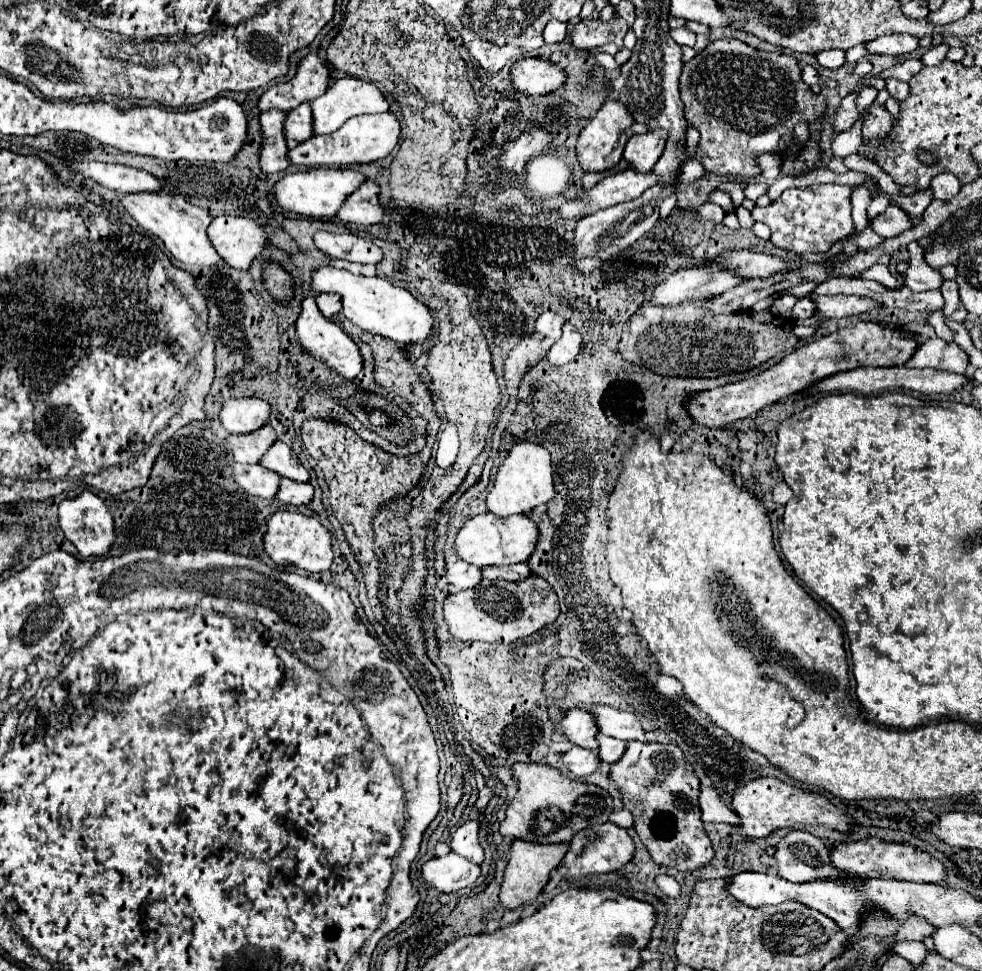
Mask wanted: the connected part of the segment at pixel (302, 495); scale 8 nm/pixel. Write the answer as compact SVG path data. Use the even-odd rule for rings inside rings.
M283 478L281 488L279 488L275 498L283 504L291 504L297 508L309 506L309 502L313 500L313 486L311 484L299 484L299 482Z

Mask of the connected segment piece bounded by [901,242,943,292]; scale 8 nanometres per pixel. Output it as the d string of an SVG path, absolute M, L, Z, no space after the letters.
M911 242L907 246L909 254L911 254L911 260L909 260L909 268L901 274L903 280L905 280L905 286L913 292L923 292L923 290L935 290L941 286L943 278L941 274L931 268L925 258L923 258L923 252L921 252L921 246L917 242Z

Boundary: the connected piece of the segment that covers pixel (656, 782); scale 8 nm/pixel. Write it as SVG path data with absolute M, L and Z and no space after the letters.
M627 742L627 750L619 762L611 766L611 778L623 792L623 804L633 814L635 832L645 844L651 858L667 868L677 868L681 872L699 870L713 858L711 840L701 822L699 810L699 778L693 772L693 766L685 760L681 748L677 744L643 744L643 742Z

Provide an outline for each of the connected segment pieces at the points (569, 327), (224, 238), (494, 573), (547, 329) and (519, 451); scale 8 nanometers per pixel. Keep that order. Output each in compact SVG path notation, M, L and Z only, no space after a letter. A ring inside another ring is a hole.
M565 324L563 326L563 336L549 348L547 352L547 360L553 366L563 366L567 362L571 362L579 352L581 352L581 334L573 324Z
M243 218L243 226L231 232L213 232L213 224L209 226L209 240L219 252L219 256L235 270L247 270L251 260L259 256L263 246L267 244L265 230L249 218Z
M527 562L513 564L513 566L483 568L483 572L485 572L485 578L491 578L491 580L509 580L509 582L519 582L519 580L531 576L531 568L529 568Z
M543 312L535 322L535 330L547 338L557 340L559 338L559 316L553 312Z
M519 442L511 448L507 458L499 466L495 486L487 496L487 508L495 516L523 514L525 510L533 510L539 504L551 502L553 496L555 496L555 486L553 486L553 468L549 452L539 444Z

